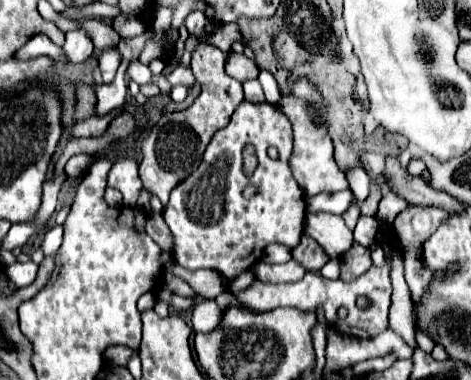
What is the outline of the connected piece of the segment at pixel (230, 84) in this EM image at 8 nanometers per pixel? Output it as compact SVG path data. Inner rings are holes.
M200 44L192 54L192 72L196 78L202 76L202 92L194 100L194 104L186 110L166 112L158 120L158 124L146 134L142 140L142 162L140 162L140 178L148 192L156 194L162 204L168 204L168 196L186 176L188 168L198 168L202 162L202 154L210 144L210 138L228 126L230 114L234 106L244 100L242 84L230 78L224 72L226 54L210 44Z

